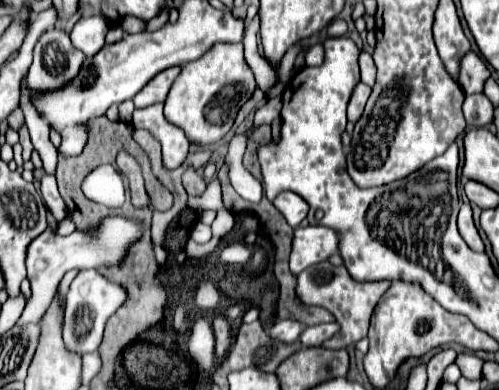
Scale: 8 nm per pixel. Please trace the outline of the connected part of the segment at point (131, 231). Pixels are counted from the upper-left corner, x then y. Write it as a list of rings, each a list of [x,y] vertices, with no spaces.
[[[108,217],[100,223],[100,229],[96,235],[74,231],[68,237],[60,237],[56,233],[50,233],[48,229],[40,233],[32,241],[32,251],[28,251],[28,281],[32,283],[32,297],[26,301],[26,307],[18,319],[18,327],[38,323],[42,315],[46,313],[46,307],[50,307],[58,283],[70,269],[94,269],[104,265],[118,265],[126,257],[128,247],[134,243],[134,239],[140,237],[140,225],[136,221],[130,221],[126,217]]]

